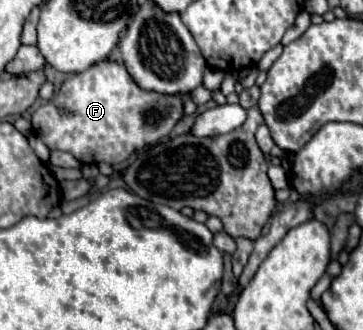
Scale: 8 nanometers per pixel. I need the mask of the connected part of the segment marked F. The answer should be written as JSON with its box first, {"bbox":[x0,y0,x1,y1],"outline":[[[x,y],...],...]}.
{"bbox":[33,61,181,165],"outline":[[[99,61],[87,71],[69,77],[59,93],[33,113],[33,129],[49,149],[67,151],[81,163],[105,161],[117,165],[133,151],[151,147],[169,135],[181,117],[181,97],[143,91],[133,83],[123,63]]]}

